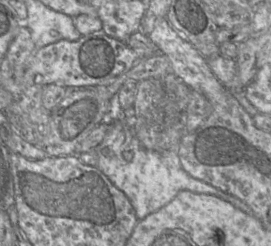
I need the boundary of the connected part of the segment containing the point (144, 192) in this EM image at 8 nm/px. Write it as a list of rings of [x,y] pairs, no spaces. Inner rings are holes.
[[[120,121],[109,125],[101,144],[94,149],[98,155],[97,168],[121,190],[130,200],[138,220],[142,220],[151,213],[170,203],[180,191],[191,191],[198,194],[217,196],[231,203],[236,208],[252,215],[252,210],[240,199],[190,176],[181,166],[178,154],[174,151],[157,152],[145,149],[136,137],[132,137],[129,128]],[[128,148],[133,152],[131,161],[123,158],[123,151]]]

